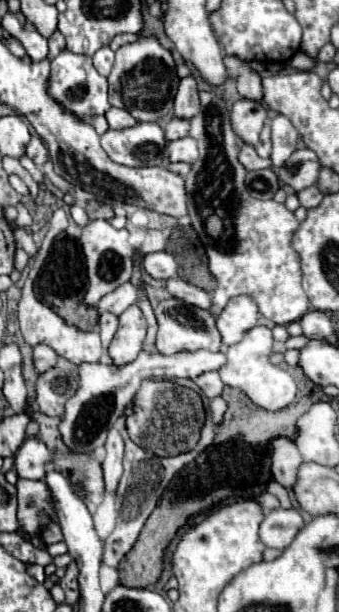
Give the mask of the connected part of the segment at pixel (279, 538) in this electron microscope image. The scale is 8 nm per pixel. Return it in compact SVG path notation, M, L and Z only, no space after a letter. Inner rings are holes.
M277 508L277 510L271 510L265 520L261 522L261 528L259 528L259 538L263 540L265 546L269 548L287 548L293 538L297 536L297 532L303 528L303 518L299 514L299 510L295 508Z

